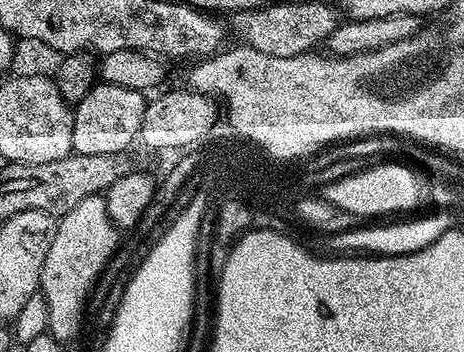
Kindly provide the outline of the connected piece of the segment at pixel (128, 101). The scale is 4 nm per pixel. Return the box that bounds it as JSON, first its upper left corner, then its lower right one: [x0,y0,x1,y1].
[73,81,148,155]

